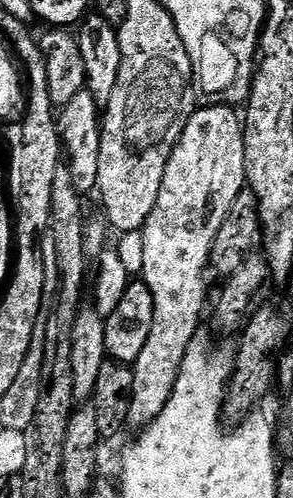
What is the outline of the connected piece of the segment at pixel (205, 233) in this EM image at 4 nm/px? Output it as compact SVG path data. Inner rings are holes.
M212 103L212 108L200 107L189 118L189 122L185 126L185 130L181 134L181 138L175 144L173 154L169 158L169 162L165 166L165 178L161 182L160 193L157 195L156 205L153 206L152 213L149 214L148 220L144 222L141 229L144 236L145 258L144 268L141 275L142 283L149 286L149 290L153 294L153 326L149 330L149 339L145 341L145 350L141 350L141 354L134 362L135 373L133 374L133 398L129 406L128 425L135 430L142 430L147 425L152 424L157 418L157 414L161 414L161 410L165 410L165 402L169 402L169 398L173 394L173 386L177 382L177 374L181 370L181 362L185 358L185 354L189 350L189 346L193 342L193 338L200 331L199 319L203 316L203 303L207 300L207 280L203 275L208 275L209 265L211 262L211 247L217 238L217 230L221 230L221 222L225 222L225 214L229 214L229 206L233 206L233 201L237 198L237 194L245 191L247 183L247 175L245 174L245 142L243 141L243 121L240 113L234 107Z

